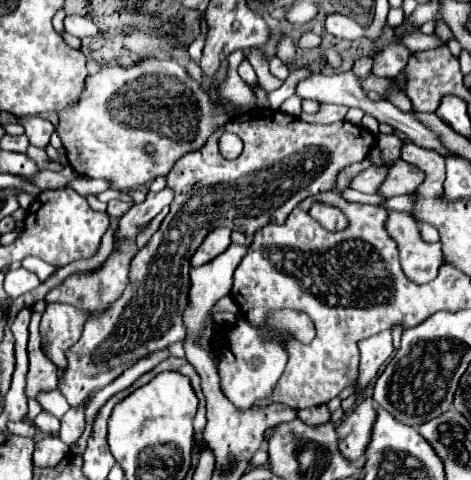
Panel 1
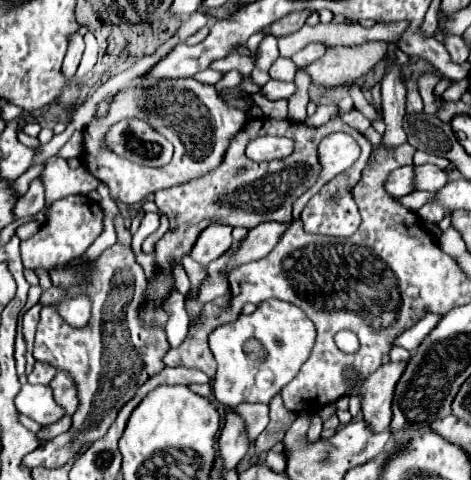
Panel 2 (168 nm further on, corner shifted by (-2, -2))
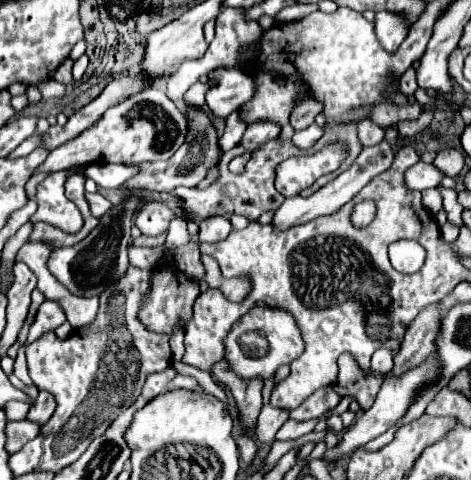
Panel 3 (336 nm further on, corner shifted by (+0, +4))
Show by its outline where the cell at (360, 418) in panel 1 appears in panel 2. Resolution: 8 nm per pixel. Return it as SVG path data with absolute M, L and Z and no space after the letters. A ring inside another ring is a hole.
M388 363L382 365L374 375L370 375L364 383L360 383L350 395L362 393L362 407L364 409L364 421L372 427L372 431L384 431L390 425L392 419L392 387L396 385L396 379L400 379L400 371L404 371L404 363Z

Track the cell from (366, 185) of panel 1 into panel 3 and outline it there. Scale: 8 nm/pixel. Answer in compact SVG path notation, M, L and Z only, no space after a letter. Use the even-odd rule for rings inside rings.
M418 161L414 167L410 167L406 171L406 185L410 189L418 189L418 191L424 191L428 187L438 187L440 181L444 179L446 175L434 167L434 165L426 165L424 161Z

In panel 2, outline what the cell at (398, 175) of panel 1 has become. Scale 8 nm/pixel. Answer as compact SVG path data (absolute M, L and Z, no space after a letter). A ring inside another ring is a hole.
M420 165L414 167L414 187L416 191L436 191L444 187L448 181L448 173L438 169L436 165Z

